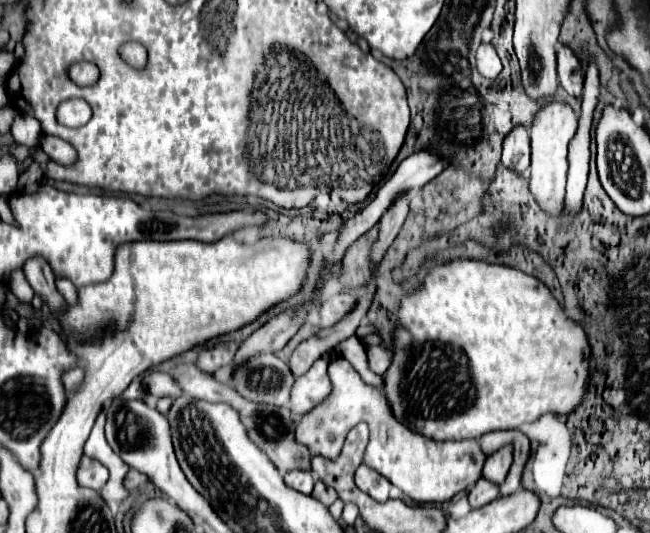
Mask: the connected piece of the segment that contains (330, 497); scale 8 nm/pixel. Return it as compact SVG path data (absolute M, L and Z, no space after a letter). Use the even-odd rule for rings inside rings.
M315 482L315 488L313 488L313 494L311 494L315 500L319 500L321 504L325 504L325 506L331 506L335 500L337 500L337 494L335 494L335 490L331 490L331 488L327 488L327 486L323 486L323 482Z

